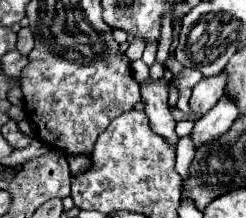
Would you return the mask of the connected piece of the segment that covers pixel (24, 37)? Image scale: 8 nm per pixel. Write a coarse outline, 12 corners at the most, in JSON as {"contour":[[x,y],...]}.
{"contour":[[21,28],[17,50],[29,54],[33,50],[33,34]]}

